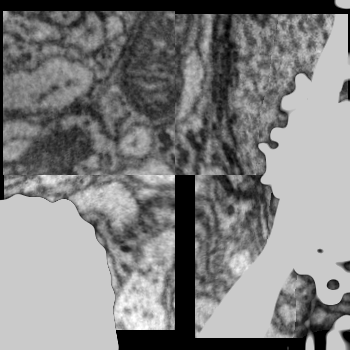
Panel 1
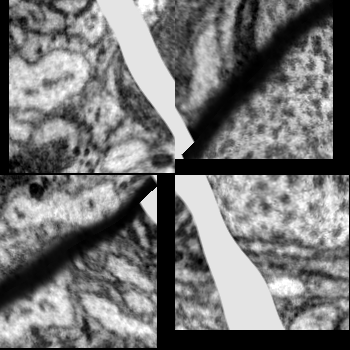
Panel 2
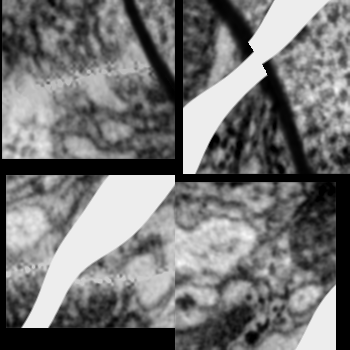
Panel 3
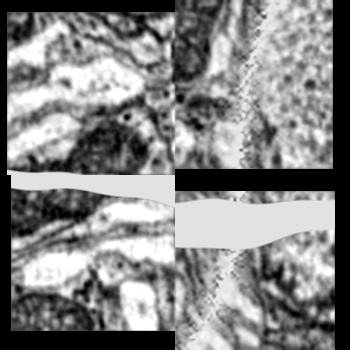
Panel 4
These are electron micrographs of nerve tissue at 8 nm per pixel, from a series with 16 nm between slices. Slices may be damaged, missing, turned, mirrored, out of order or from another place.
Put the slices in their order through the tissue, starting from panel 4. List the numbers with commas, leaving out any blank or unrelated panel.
4, 1, 2, 3

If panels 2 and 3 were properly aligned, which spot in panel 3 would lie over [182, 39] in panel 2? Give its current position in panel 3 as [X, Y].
[206, 39]

